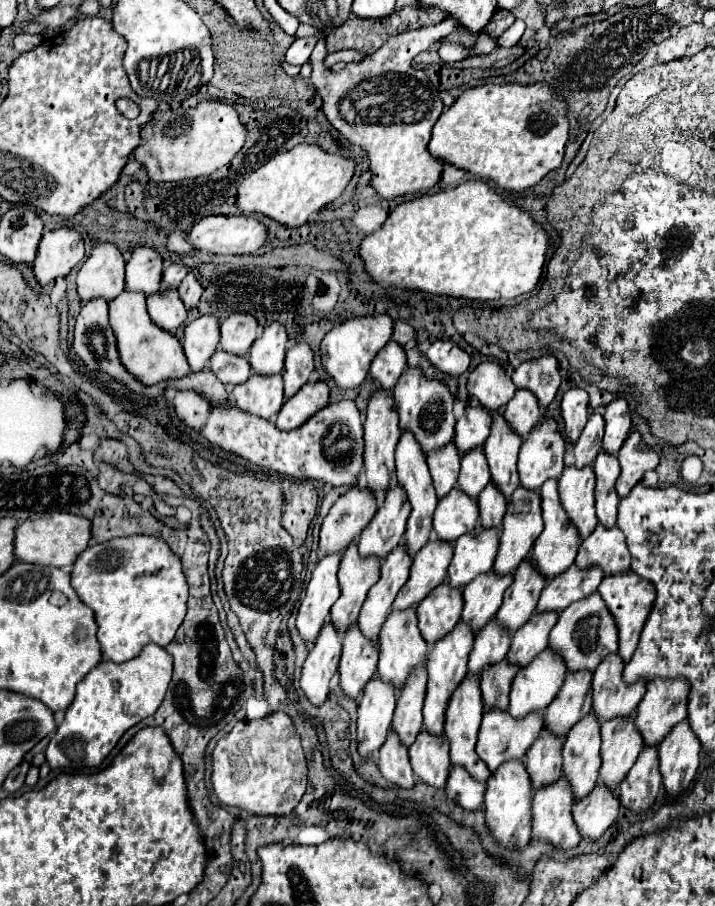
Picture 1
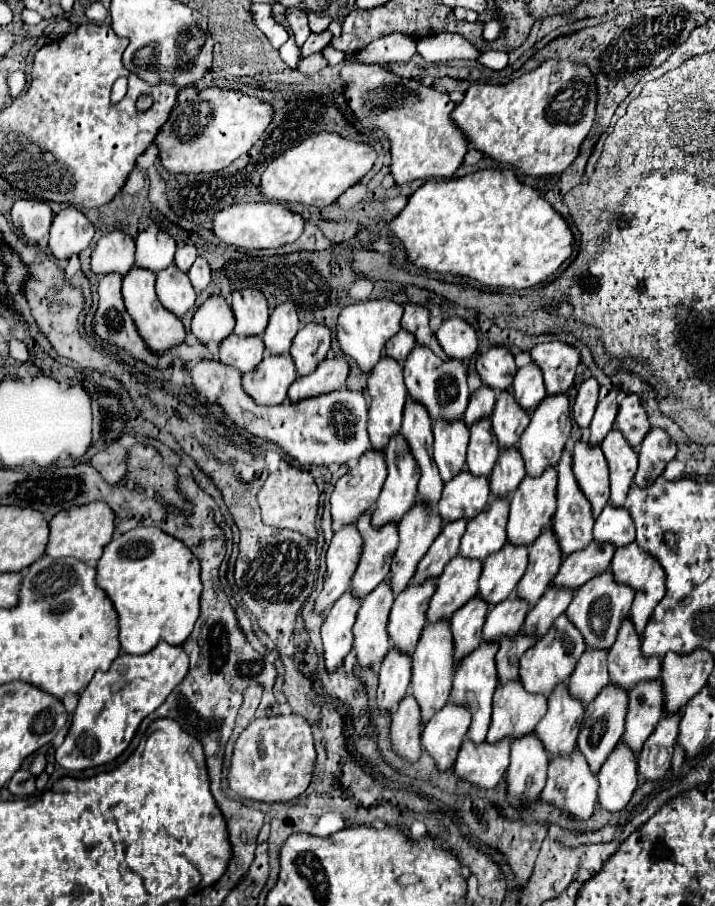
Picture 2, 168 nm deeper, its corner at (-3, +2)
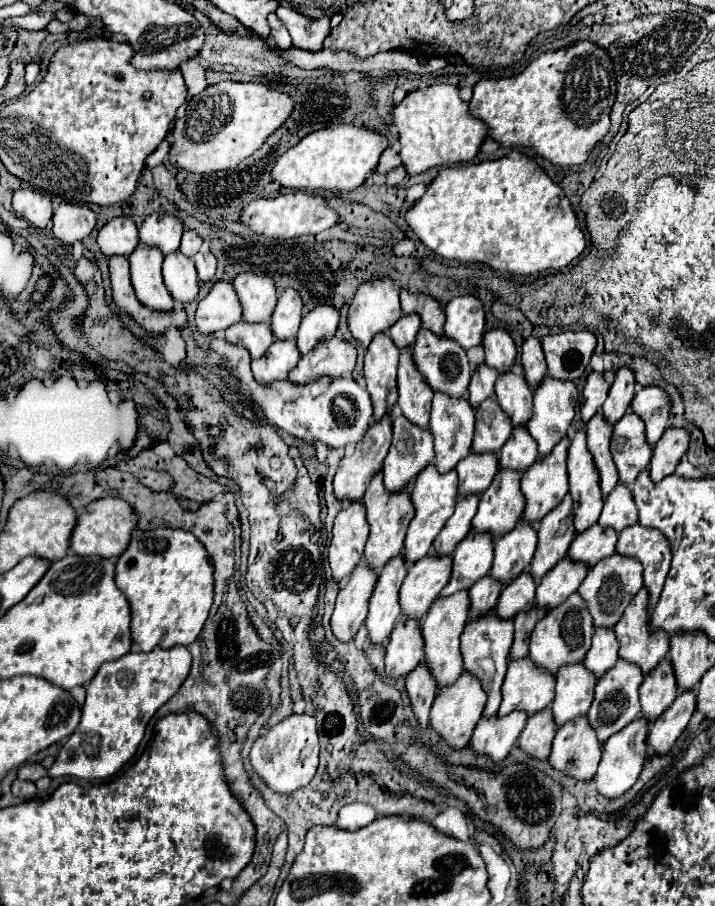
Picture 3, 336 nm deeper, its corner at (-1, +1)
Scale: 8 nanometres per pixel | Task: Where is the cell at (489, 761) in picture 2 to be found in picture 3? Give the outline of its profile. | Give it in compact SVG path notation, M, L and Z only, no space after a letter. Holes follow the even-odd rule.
M514 711L504 719L498 719L498 715L492 719L480 719L468 749L478 755L488 755L494 763L500 763L512 751L520 731L524 729L524 723L526 715L520 715L520 711Z

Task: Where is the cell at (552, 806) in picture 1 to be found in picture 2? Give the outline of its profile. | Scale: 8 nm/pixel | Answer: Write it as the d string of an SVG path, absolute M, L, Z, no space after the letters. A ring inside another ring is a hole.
M574 748L574 754L566 754L566 758L550 760L548 780L542 792L544 802L558 806L560 810L566 810L576 820L586 820L592 816L596 804L596 792L598 792L598 780L594 774L590 774L590 768L586 766L586 758L582 758L578 748Z

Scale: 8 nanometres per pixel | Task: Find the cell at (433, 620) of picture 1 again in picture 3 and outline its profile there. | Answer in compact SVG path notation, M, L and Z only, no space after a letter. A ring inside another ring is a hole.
M466 535L452 553L452 575L448 585L440 591L440 597L470 589L478 579L482 579L492 565L492 547L494 543L488 535Z

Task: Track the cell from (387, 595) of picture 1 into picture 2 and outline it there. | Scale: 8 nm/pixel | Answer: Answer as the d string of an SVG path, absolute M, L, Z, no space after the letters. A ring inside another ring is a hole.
M416 500L410 508L410 514L406 514L406 518L402 518L398 524L398 530L400 546L394 554L390 570L390 584L394 594L402 592L410 584L418 562L442 530L442 518L438 518L438 512L426 514L426 506L418 506Z

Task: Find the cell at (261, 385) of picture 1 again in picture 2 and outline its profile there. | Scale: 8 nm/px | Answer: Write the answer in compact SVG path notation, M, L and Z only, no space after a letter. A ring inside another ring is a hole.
M266 354L264 360L250 372L244 374L244 390L264 406L274 406L286 400L288 386L296 380L296 368L290 354Z

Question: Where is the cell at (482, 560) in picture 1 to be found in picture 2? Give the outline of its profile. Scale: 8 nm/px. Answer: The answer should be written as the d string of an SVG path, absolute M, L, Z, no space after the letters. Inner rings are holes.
M490 498L482 514L468 522L460 544L460 554L474 560L486 560L488 554L498 552L506 544L508 510L508 498Z

